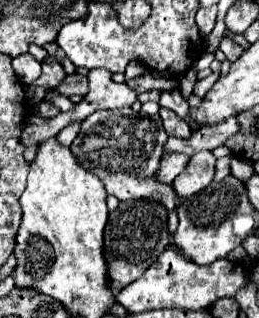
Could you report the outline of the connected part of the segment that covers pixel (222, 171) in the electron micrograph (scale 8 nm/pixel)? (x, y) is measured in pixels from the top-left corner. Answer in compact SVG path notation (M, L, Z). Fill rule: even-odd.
M232 155L217 160L215 176L214 176L215 181L219 182L221 180L224 180L227 176L231 174L231 170L229 166L231 158Z

